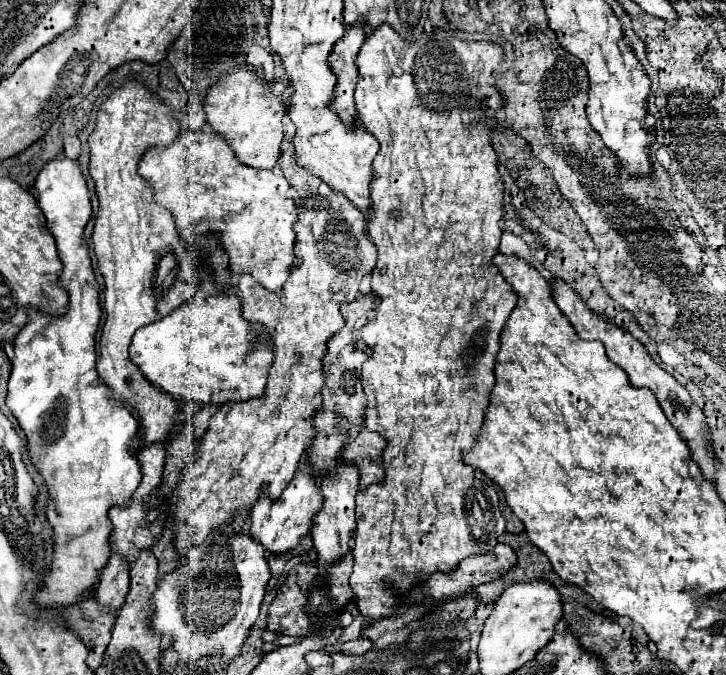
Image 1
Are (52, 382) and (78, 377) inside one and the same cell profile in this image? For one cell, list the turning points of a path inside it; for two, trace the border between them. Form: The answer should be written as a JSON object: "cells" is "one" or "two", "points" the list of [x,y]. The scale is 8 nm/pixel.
{"cells":"one","points":[[65,383]]}

